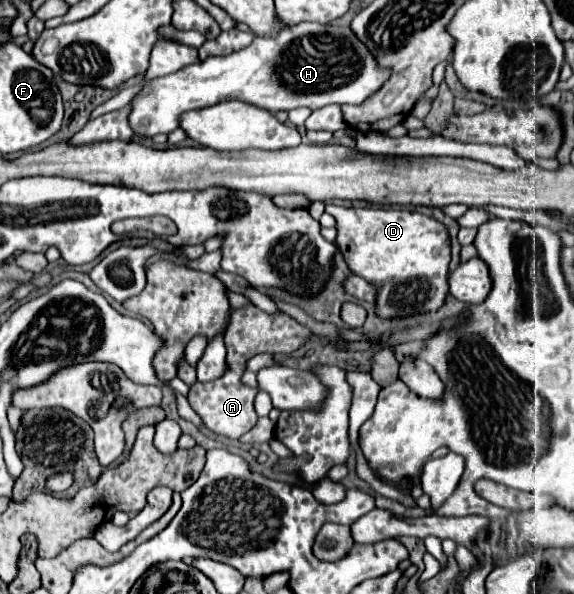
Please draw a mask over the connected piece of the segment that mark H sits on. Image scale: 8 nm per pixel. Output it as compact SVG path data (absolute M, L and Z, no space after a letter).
M298 23L290 29L280 31L276 37L254 37L254 41L240 51L234 51L230 55L222 57L208 57L202 63L186 65L178 69L176 73L162 75L156 79L150 79L142 85L142 89L134 95L130 101L130 113L128 121L136 135L154 137L158 133L172 133L180 127L180 117L186 111L192 109L204 109L212 107L222 101L238 99L246 101L250 105L262 107L266 111L292 111L296 107L308 107L308 109L320 109L330 103L362 103L368 95L372 95L384 81L388 79L388 71L378 69L374 57L364 47L364 43L352 33L350 27L338 27L338 25L320 25L320 23Z

